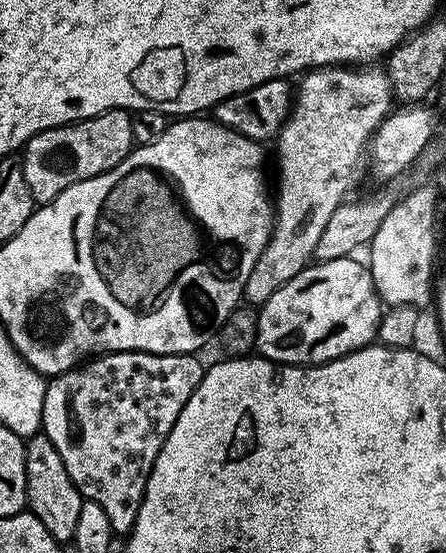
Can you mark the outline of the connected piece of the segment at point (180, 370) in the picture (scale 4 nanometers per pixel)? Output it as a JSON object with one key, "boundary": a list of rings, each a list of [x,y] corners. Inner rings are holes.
{"boundary":[[[108,352],[88,359],[80,365],[70,368],[67,372],[62,372],[60,376],[48,379],[45,390],[45,406],[43,407],[42,435],[47,436],[49,442],[53,442],[53,446],[57,446],[57,454],[61,454],[61,462],[65,462],[65,470],[69,470],[69,478],[73,478],[73,482],[84,500],[97,502],[101,506],[101,510],[105,510],[112,533],[130,533],[131,527],[137,522],[137,510],[145,498],[145,486],[149,482],[153,462],[157,462],[157,454],[161,454],[161,446],[165,446],[165,438],[169,438],[169,430],[173,430],[185,402],[189,402],[193,390],[197,390],[203,377],[205,364],[202,364],[198,360],[199,358],[198,355],[181,352],[175,352],[172,356],[159,356],[156,352]]]}

